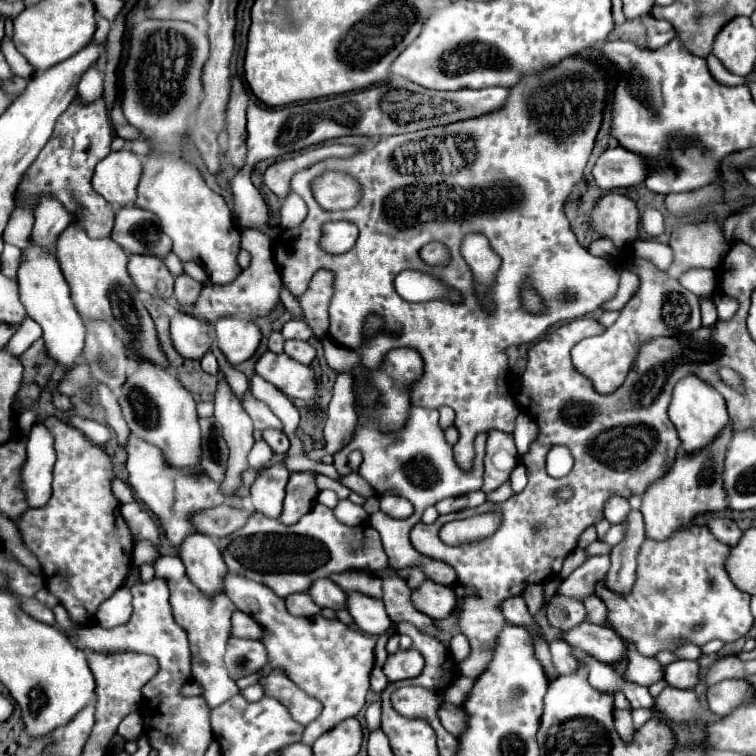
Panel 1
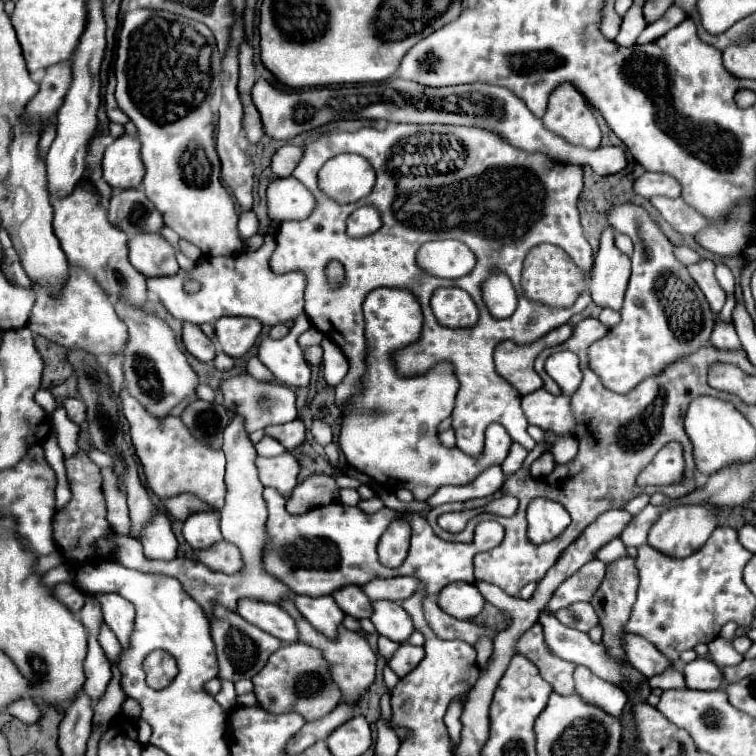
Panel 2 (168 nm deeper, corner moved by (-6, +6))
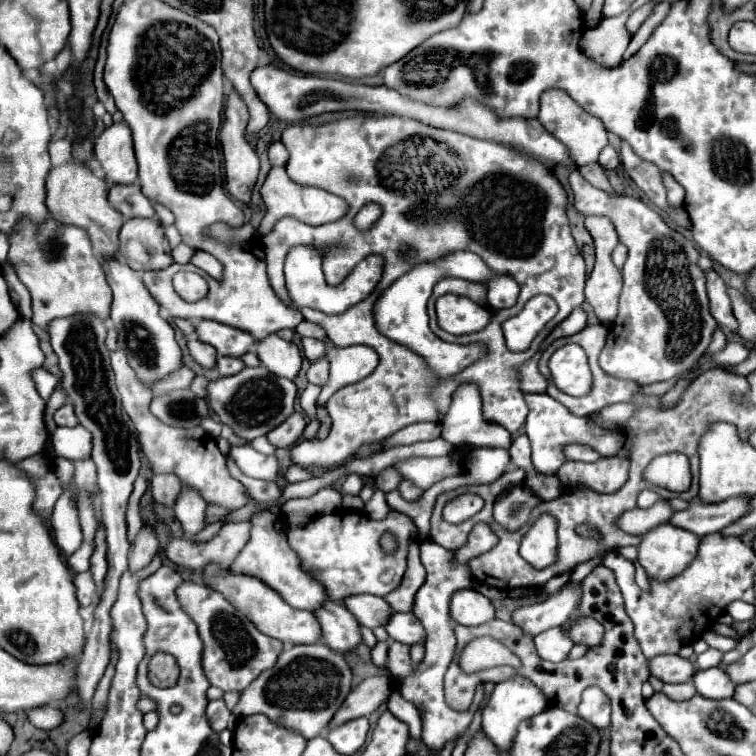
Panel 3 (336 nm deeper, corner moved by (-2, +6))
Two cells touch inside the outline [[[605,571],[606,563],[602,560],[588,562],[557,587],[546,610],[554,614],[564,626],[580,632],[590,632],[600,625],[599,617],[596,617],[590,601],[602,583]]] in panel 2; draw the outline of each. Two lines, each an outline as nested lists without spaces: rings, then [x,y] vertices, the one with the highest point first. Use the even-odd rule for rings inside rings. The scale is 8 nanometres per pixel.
[[[595,559],[580,568],[562,582],[553,593],[546,606],[550,614],[556,614],[558,610],[564,610],[578,602],[590,602],[598,586],[602,583],[606,571],[606,563]]]
[[[578,602],[564,610],[558,610],[554,616],[558,622],[569,626],[580,632],[590,632],[592,628],[600,625],[599,617],[596,617],[595,610],[591,607],[590,602]]]

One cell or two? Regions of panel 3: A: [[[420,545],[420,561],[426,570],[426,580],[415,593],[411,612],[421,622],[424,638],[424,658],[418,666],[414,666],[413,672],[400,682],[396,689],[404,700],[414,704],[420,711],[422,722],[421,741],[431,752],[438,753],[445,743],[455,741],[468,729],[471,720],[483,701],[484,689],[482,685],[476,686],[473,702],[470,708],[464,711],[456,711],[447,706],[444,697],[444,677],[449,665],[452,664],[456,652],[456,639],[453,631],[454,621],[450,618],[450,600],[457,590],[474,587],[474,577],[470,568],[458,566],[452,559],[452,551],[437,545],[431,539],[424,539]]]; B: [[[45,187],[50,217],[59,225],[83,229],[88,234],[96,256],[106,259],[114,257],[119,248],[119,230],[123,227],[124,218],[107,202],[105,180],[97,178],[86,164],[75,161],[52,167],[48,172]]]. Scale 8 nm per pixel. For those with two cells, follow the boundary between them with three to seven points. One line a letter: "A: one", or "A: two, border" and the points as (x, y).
A: one
B: one

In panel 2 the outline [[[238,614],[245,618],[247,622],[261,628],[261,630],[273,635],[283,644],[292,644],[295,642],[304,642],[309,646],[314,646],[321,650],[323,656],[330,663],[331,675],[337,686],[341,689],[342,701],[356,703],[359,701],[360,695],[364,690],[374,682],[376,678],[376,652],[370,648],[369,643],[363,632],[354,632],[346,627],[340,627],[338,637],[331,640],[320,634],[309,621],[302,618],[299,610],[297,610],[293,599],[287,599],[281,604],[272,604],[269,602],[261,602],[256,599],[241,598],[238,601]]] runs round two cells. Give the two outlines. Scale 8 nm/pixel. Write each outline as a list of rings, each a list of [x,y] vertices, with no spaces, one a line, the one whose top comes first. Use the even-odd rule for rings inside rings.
[[[241,598],[238,601],[238,614],[283,644],[298,642],[299,629],[296,620],[280,604]]]
[[[287,599],[280,605],[296,620],[296,625],[299,629],[298,641],[321,650],[325,659],[330,663],[333,680],[335,680],[343,695],[342,701],[350,703],[358,702],[362,692],[367,690],[376,678],[376,663],[378,657],[376,652],[370,648],[367,639],[363,637],[363,632],[354,632],[348,630],[346,627],[340,627],[337,639],[331,640],[327,636],[320,634],[320,632],[311,626],[309,621],[302,618],[302,614],[297,610],[293,599]]]

